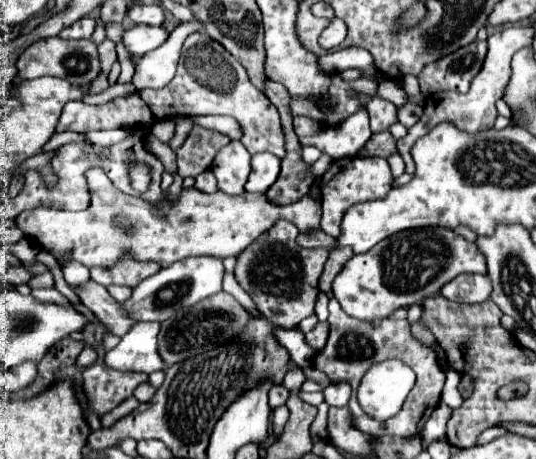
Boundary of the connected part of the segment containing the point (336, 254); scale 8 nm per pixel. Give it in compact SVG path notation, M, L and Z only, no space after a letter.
M340 247L340 249L336 249L336 251L330 253L330 257L328 257L328 261L326 261L326 267L324 267L324 273L322 273L322 277L320 277L320 291L324 291L324 293L330 291L334 277L340 273L340 269L344 267L344 263L346 263L352 255L354 255L354 253L352 253L348 247Z

